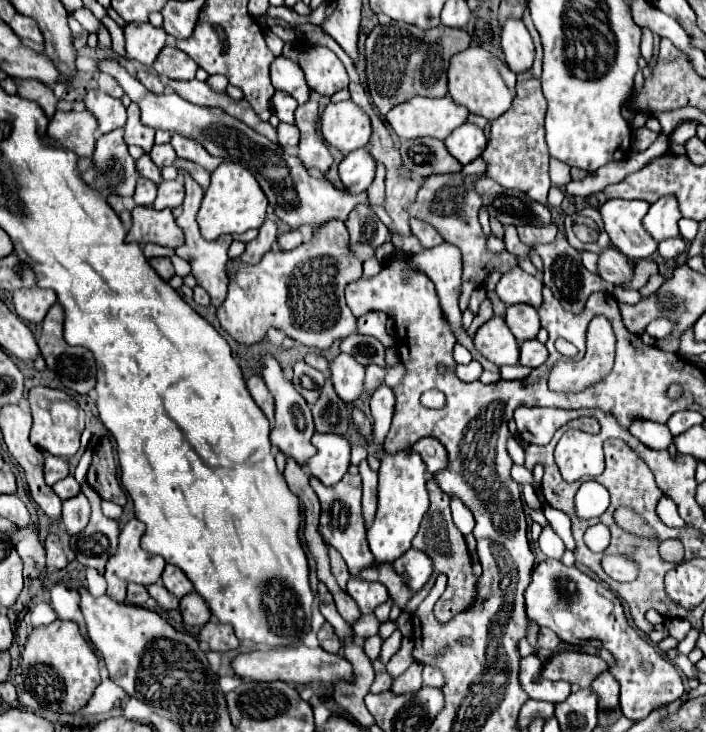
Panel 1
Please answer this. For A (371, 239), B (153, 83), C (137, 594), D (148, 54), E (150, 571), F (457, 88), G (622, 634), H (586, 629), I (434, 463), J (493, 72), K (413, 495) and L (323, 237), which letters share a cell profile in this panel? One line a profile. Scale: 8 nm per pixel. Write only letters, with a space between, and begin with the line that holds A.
A
B
C
D
E
F J
G H
I
K
L

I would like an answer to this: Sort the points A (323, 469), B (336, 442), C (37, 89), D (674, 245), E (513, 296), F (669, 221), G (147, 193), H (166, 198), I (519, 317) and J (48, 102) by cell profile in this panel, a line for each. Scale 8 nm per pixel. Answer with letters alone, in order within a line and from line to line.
A B
C J
D
E
F
G
H
I

